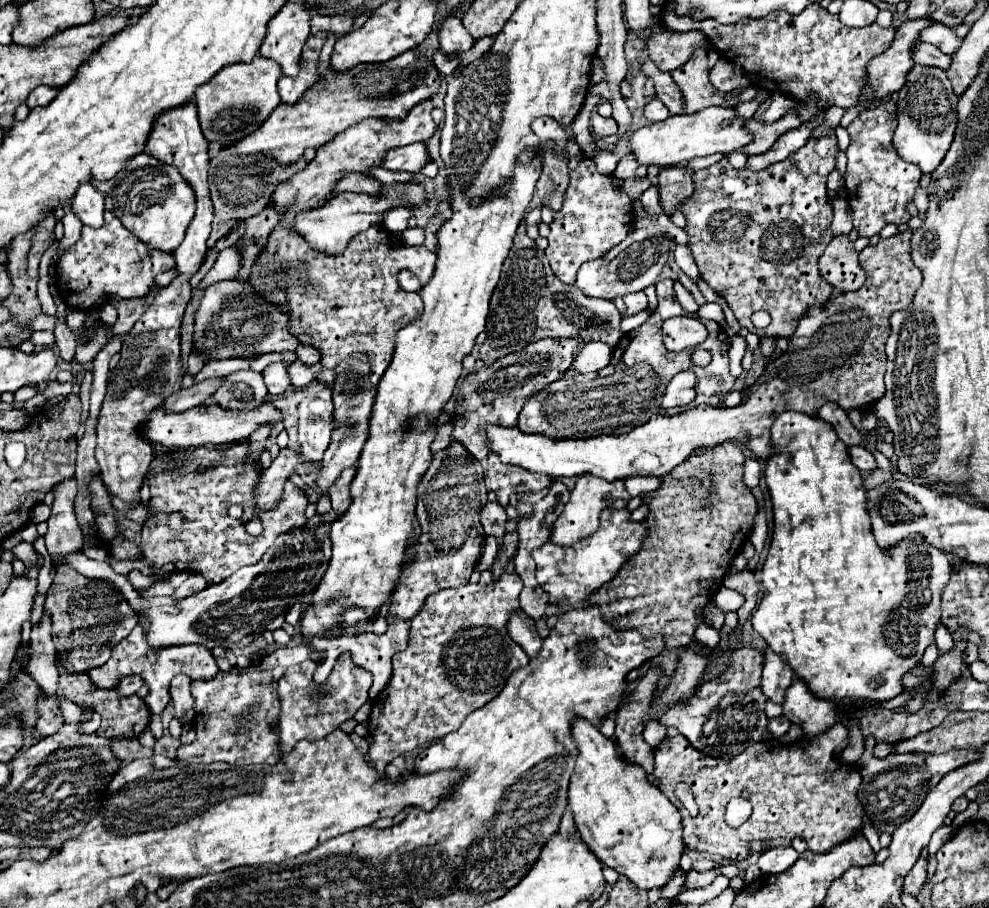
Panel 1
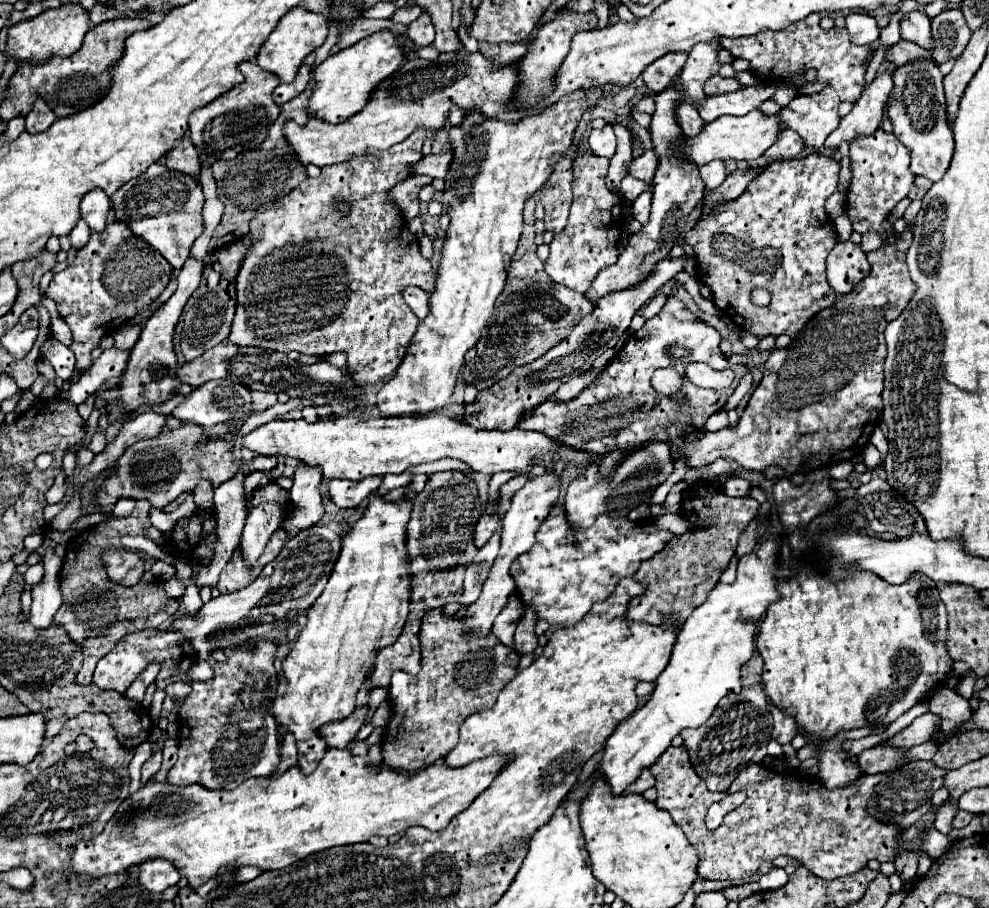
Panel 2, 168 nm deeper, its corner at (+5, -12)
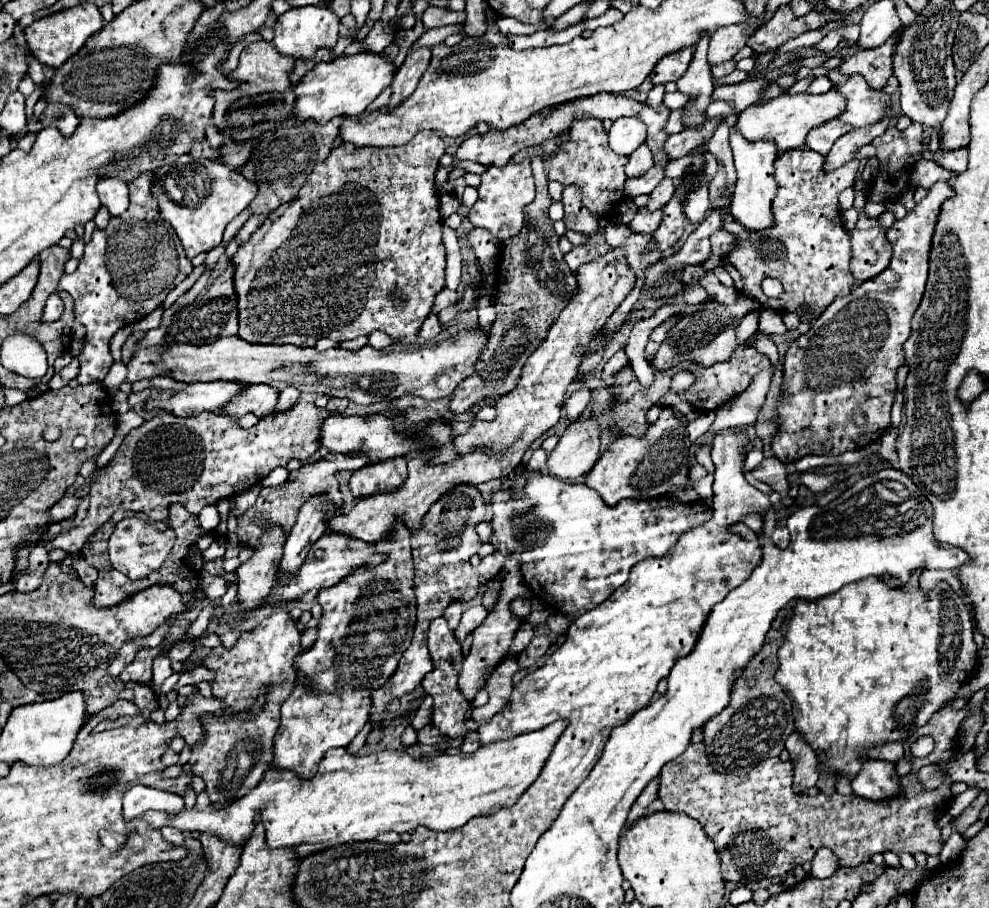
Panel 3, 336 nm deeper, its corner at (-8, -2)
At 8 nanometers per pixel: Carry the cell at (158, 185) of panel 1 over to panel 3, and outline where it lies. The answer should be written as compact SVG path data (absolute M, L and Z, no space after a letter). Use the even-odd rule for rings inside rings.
M182 156L178 162L170 164L170 172L160 174L152 186L152 194L160 202L160 216L170 222L182 240L186 256L192 260L198 254L210 252L222 242L224 228L234 216L238 216L254 196L258 186L248 182L238 170L212 162L206 158Z

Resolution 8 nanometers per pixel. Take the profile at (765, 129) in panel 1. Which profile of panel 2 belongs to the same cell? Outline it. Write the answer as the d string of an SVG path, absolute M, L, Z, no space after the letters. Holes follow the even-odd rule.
M781 130L775 144L765 150L765 154L759 158L759 164L771 164L773 160L787 160L797 158L803 150L803 140L793 130Z

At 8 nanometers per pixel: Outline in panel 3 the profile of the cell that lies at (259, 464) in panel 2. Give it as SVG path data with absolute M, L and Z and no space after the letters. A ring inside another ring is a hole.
M300 402L294 408L290 408L288 412L268 414L254 428L244 430L238 426L238 422L234 418L226 418L216 412L202 412L192 418L178 418L174 414L158 412L152 420L134 428L124 438L122 446L118 448L118 452L110 460L106 470L102 470L102 474L90 486L90 508L88 508L86 518L80 522L80 526L76 526L68 532L60 532L52 540L52 546L62 548L70 554L80 552L86 538L96 528L106 524L110 520L110 516L120 508L132 510L132 512L146 512L150 516L150 520L160 522L160 520L168 518L170 504L182 504L188 512L198 514L208 504L216 504L218 500L238 496L238 494L250 490L252 486L256 486L274 468L286 466L288 460L296 458L296 460L306 462L320 448L318 438L322 436L320 434L322 432L322 418L326 418L326 414L338 414L338 412L328 410L328 408L316 408L314 404L308 404L308 402Z

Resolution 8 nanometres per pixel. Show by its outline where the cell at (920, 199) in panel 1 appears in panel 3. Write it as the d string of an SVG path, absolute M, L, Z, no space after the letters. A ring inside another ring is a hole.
M924 158L914 166L914 170L910 174L912 184L914 186L924 186L924 188L930 188L938 180L950 180L950 178L952 178L952 172L948 172L946 168L938 166L936 162L924 160Z

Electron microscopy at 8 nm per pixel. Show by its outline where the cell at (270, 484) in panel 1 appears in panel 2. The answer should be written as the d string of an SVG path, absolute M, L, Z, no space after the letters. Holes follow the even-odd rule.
M259 504L257 508L249 508L247 512L247 522L241 534L241 550L245 554L245 560L249 566L253 566L265 544L269 542L271 534L279 528L285 512L277 504Z

